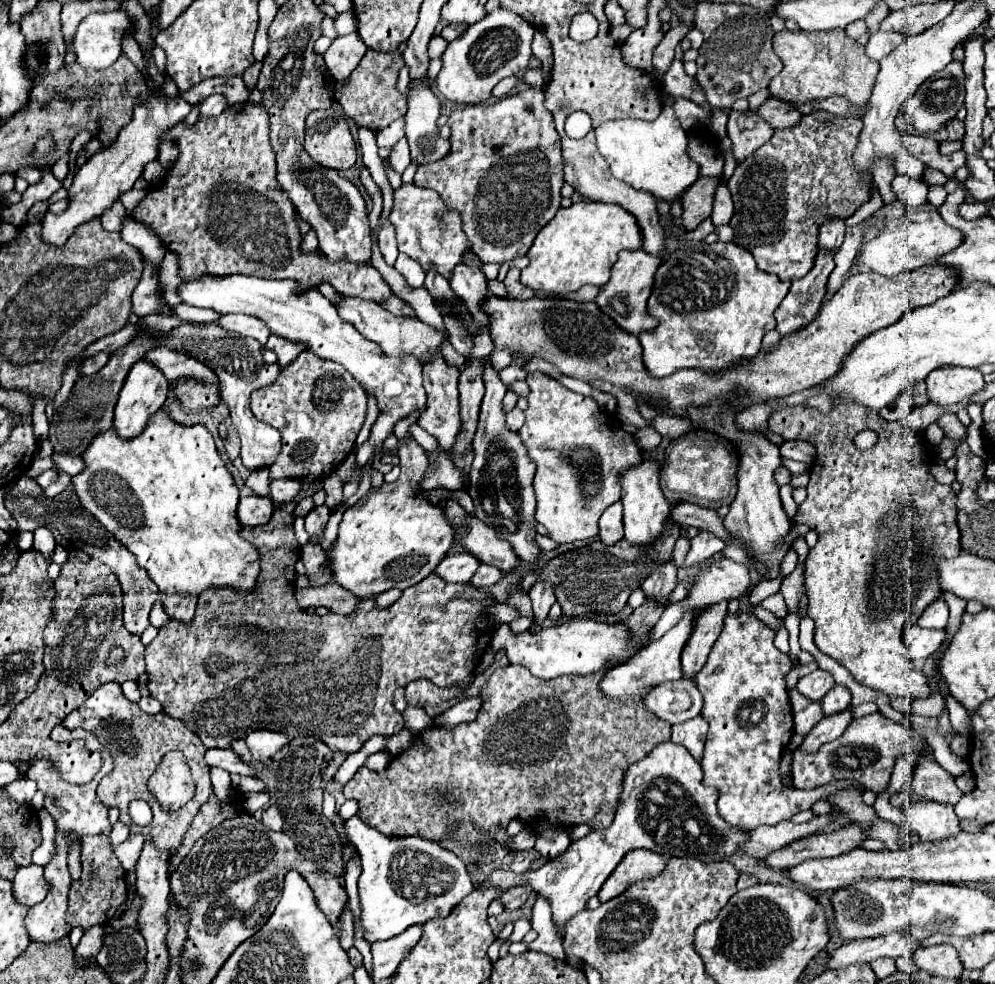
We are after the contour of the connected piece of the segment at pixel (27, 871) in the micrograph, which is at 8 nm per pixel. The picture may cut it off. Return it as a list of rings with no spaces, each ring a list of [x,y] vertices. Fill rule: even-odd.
[[[37,865],[21,867],[15,879],[11,881],[11,885],[13,885],[15,899],[29,907],[43,901],[49,889],[47,881],[43,881],[43,867],[37,867]]]

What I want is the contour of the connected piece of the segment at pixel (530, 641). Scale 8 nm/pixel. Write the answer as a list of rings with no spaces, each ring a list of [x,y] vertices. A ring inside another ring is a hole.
[[[573,619],[541,631],[513,633],[509,625],[499,625],[494,632],[486,653],[497,653],[505,649],[509,663],[523,665],[539,679],[555,679],[565,673],[589,675],[603,667],[605,661],[619,661],[633,653],[633,635],[625,625],[599,623],[593,619]]]

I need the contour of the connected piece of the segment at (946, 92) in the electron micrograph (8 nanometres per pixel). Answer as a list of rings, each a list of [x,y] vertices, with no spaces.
[[[951,61],[945,69],[941,69],[939,73],[935,73],[933,77],[929,77],[915,95],[911,95],[901,111],[909,113],[913,117],[915,129],[919,131],[939,131],[947,121],[951,121],[957,113],[957,109],[963,105],[963,93],[965,93],[965,73],[963,73],[963,65],[959,61]]]

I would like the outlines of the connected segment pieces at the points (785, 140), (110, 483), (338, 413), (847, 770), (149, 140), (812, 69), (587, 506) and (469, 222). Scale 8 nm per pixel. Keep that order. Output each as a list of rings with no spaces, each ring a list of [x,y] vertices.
[[[825,111],[809,113],[797,127],[775,131],[765,145],[747,157],[747,161],[737,165],[733,177],[727,181],[735,203],[731,227],[735,229],[735,243],[751,251],[759,269],[777,275],[781,281],[805,277],[811,271],[811,261],[815,261],[817,255],[819,225],[823,225],[827,217],[849,219],[863,203],[871,199],[871,193],[867,193],[867,181],[855,173],[853,165],[853,151],[859,143],[861,129],[863,121],[857,117],[835,119]]]
[[[161,409],[149,419],[145,431],[131,441],[117,437],[113,429],[97,435],[83,453],[83,459],[87,465],[85,471],[73,477],[81,505],[137,557],[137,563],[147,569],[161,593],[199,597],[213,587],[231,587],[235,591],[255,589],[259,549],[239,535],[239,489],[217,453],[213,435],[203,425],[177,425],[169,419],[167,411]]]
[[[303,351],[289,365],[287,371],[285,369],[281,371],[279,379],[273,385],[251,393],[249,407],[257,421],[265,421],[267,425],[279,429],[281,433],[281,453],[271,465],[271,479],[303,479],[303,477],[325,479],[353,451],[353,443],[365,421],[367,395],[361,385],[355,385],[355,377],[351,377],[351,373],[343,369],[343,365],[323,361],[321,357],[315,357],[315,353],[311,357],[311,353]]]
[[[881,713],[853,719],[839,739],[821,745],[819,751],[805,753],[803,749],[797,749],[797,789],[817,789],[837,779],[855,779],[863,787],[869,787],[875,793],[883,793],[889,785],[897,757],[913,745],[923,747],[921,739],[911,729],[893,723]]]
[[[149,95],[149,99],[145,103],[135,105],[133,121],[119,133],[115,143],[109,145],[107,149],[103,149],[101,153],[93,155],[75,173],[73,183],[67,193],[69,207],[61,215],[47,213],[43,217],[43,229],[41,229],[43,241],[47,241],[49,245],[55,245],[55,247],[65,245],[65,241],[71,237],[71,233],[75,233],[75,229],[79,225],[99,219],[109,207],[113,207],[113,203],[119,201],[119,197],[133,187],[137,177],[141,177],[143,167],[157,159],[161,137],[167,133],[167,129],[173,127],[175,123],[183,121],[189,115],[189,111],[191,111],[191,105],[185,99],[181,99],[181,97],[171,99],[165,95],[161,95],[161,97]]]
[[[783,29],[775,33],[773,49],[783,61],[783,71],[769,85],[771,95],[795,103],[805,103],[809,99],[821,99],[829,95],[843,95],[857,107],[867,105],[879,63],[871,61],[865,55],[865,47],[855,39],[849,39],[843,29],[815,33]]]
[[[529,373],[527,383],[531,387],[531,393],[527,397],[529,409],[525,411],[527,421],[519,429],[519,437],[527,445],[529,457],[537,463],[533,481],[537,495],[535,519],[549,529],[549,537],[557,543],[593,539],[599,533],[599,517],[603,515],[603,511],[619,501],[621,473],[641,461],[641,449],[637,447],[633,435],[621,429],[619,419],[605,413],[593,397],[573,393],[559,381],[543,373]]]
[[[527,89],[527,91],[521,91],[521,93],[513,93],[507,99],[497,101],[495,105],[473,105],[473,107],[459,107],[459,109],[455,109],[449,115],[449,121],[447,121],[447,125],[451,127],[451,139],[449,139],[451,141],[451,153],[445,159],[441,159],[441,161],[421,165],[417,169],[417,173],[415,173],[415,183],[421,183],[423,187],[429,187],[429,189],[437,191],[447,207],[451,207],[451,209],[461,213],[461,217],[463,217],[463,231],[467,233],[467,237],[469,237],[469,241],[473,245],[473,251],[477,253],[477,257],[483,263],[501,263],[501,265],[505,265],[511,259],[515,259],[519,255],[525,255],[529,251],[529,247],[533,245],[535,235],[553,219],[553,215],[559,209],[561,187],[565,183],[563,181],[563,157],[561,157],[561,147],[559,147],[559,135],[555,131],[553,113],[545,109],[543,99],[545,99],[543,89]]]

